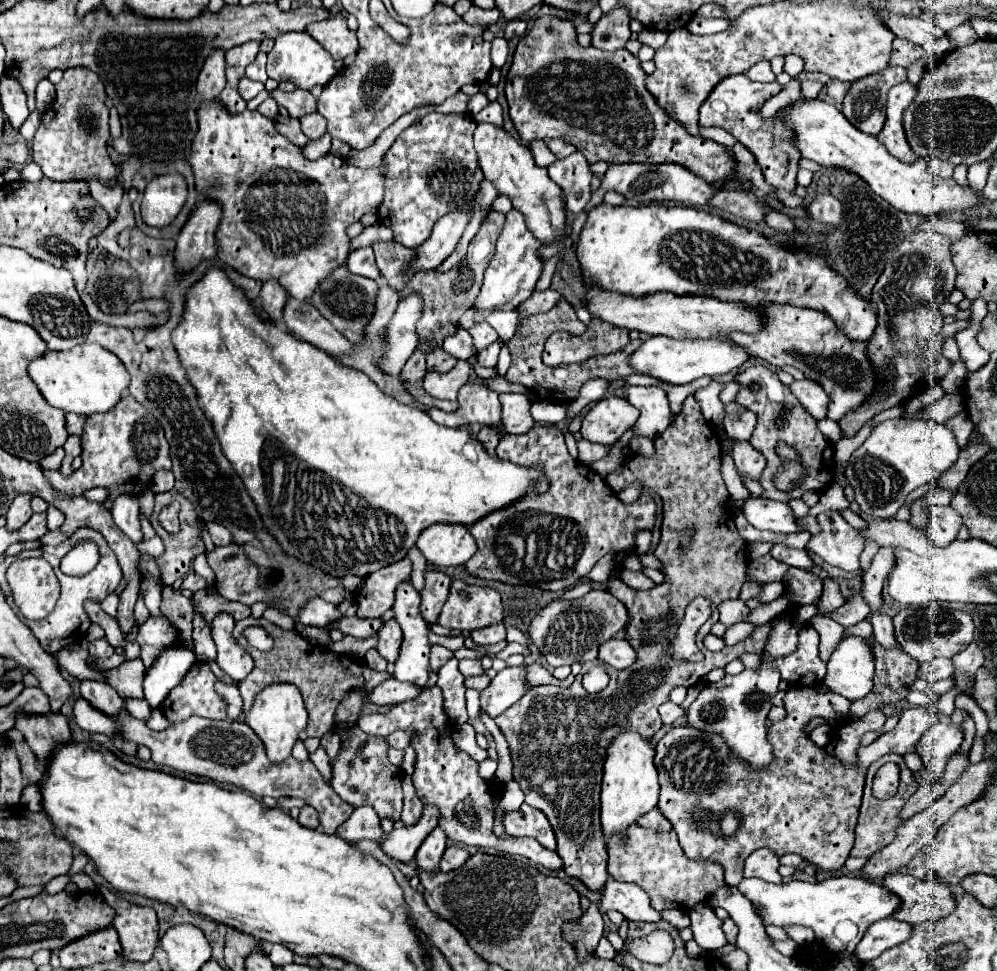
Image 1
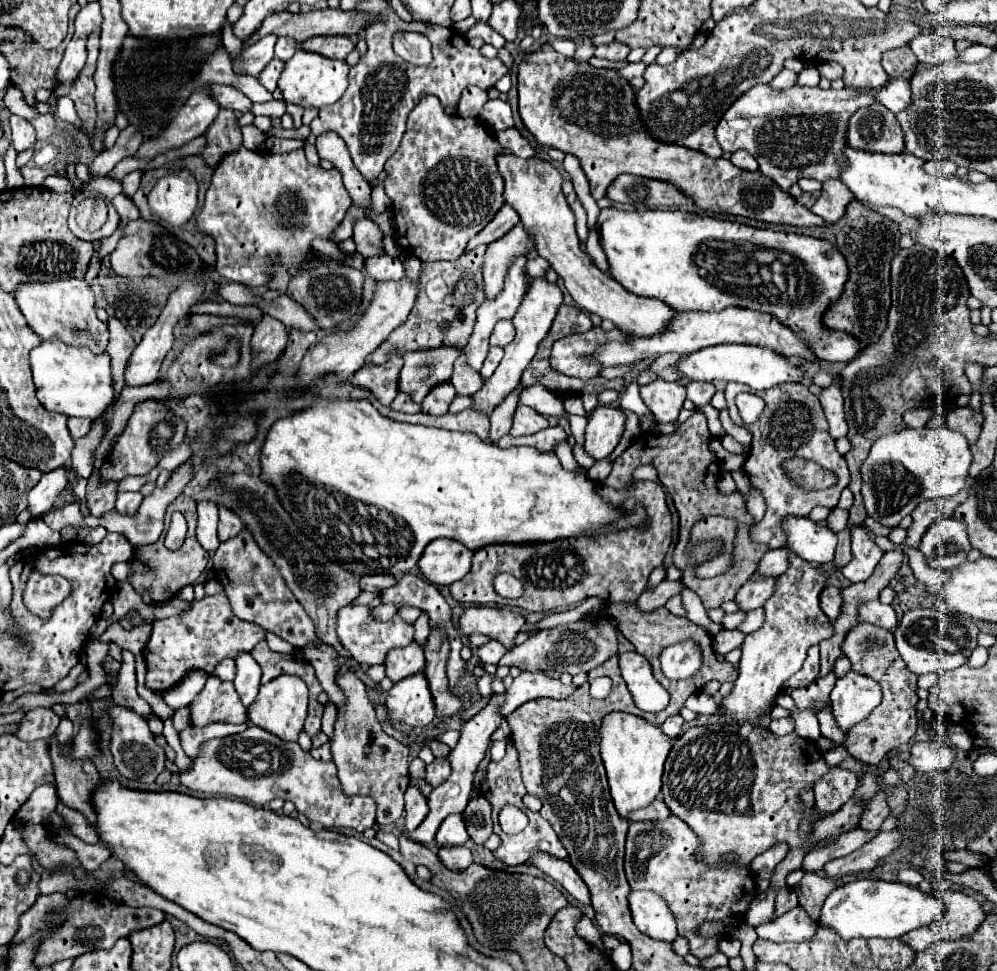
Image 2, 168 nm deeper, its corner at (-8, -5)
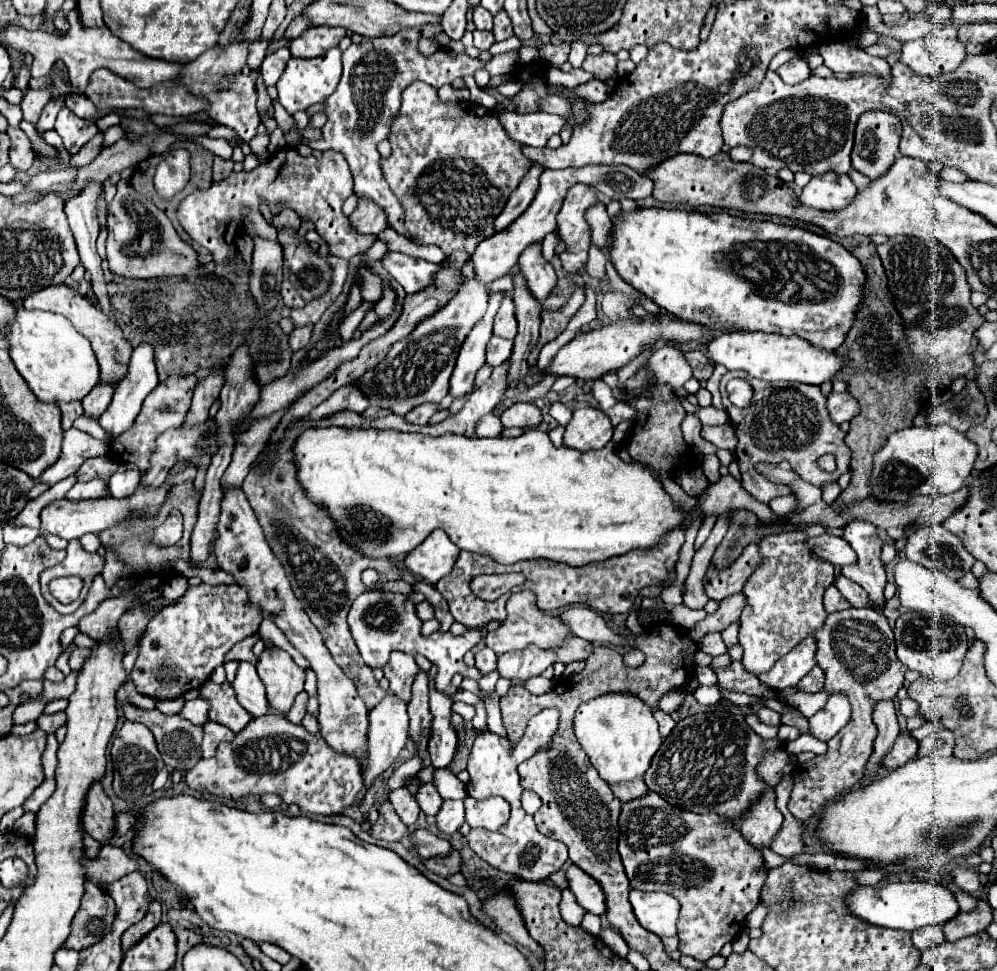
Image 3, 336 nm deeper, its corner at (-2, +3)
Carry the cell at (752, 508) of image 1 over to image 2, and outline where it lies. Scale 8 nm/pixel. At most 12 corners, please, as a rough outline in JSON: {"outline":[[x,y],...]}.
{"outline":[[784,517],[786,547],[832,563],[836,533],[808,517]]}

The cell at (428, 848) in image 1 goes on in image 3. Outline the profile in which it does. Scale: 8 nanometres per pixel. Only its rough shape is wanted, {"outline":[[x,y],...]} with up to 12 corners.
{"outline":[[444,801],[440,831],[456,833],[464,823],[464,801]]}

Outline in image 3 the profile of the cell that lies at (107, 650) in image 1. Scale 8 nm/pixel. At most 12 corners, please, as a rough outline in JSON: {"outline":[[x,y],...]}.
{"outline":[[78,649],[68,659],[72,671],[80,671],[90,649]]}

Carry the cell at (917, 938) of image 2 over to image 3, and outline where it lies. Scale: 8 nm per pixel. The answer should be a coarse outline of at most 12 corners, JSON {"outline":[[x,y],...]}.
{"outline":[[920,927],[912,933],[916,949],[924,951],[944,941],[942,927]]}

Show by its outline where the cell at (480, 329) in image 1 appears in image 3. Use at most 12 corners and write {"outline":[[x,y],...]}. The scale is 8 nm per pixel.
{"outline":[[504,297],[494,319],[494,335],[514,339],[518,325],[512,297]]}

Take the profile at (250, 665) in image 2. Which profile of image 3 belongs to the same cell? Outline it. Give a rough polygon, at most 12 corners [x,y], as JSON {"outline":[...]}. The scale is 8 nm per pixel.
{"outline":[[240,663],[232,687],[252,717],[270,713],[252,663]]}

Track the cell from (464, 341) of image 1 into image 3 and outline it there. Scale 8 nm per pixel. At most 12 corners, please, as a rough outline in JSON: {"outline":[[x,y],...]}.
{"outline":[[502,293],[490,297],[486,315],[458,353],[450,391],[454,399],[474,389],[476,371],[486,363],[494,315]]}

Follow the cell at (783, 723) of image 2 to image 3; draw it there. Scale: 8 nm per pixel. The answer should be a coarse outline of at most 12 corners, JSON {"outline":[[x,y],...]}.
{"outline":[[754,713],[746,717],[756,735],[766,739],[776,737],[778,727],[764,725]]}

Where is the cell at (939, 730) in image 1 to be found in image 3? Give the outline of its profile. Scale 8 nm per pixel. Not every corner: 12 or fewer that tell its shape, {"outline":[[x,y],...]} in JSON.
{"outline":[[900,733],[882,759],[884,769],[896,769],[918,753],[918,741]]}

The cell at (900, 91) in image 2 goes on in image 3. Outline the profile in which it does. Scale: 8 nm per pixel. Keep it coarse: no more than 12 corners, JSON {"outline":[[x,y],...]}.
{"outline":[[846,43],[820,47],[836,73],[870,73],[888,79],[890,65]]}

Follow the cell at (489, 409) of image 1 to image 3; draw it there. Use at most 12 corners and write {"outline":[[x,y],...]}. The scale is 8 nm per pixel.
{"outline":[[542,243],[528,247],[518,265],[542,303],[556,287],[556,273],[542,257]]}

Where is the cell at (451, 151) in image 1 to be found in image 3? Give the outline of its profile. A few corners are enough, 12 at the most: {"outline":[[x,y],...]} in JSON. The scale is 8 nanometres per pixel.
{"outline":[[412,83],[384,179],[418,245],[474,253],[532,167],[496,113]]}

